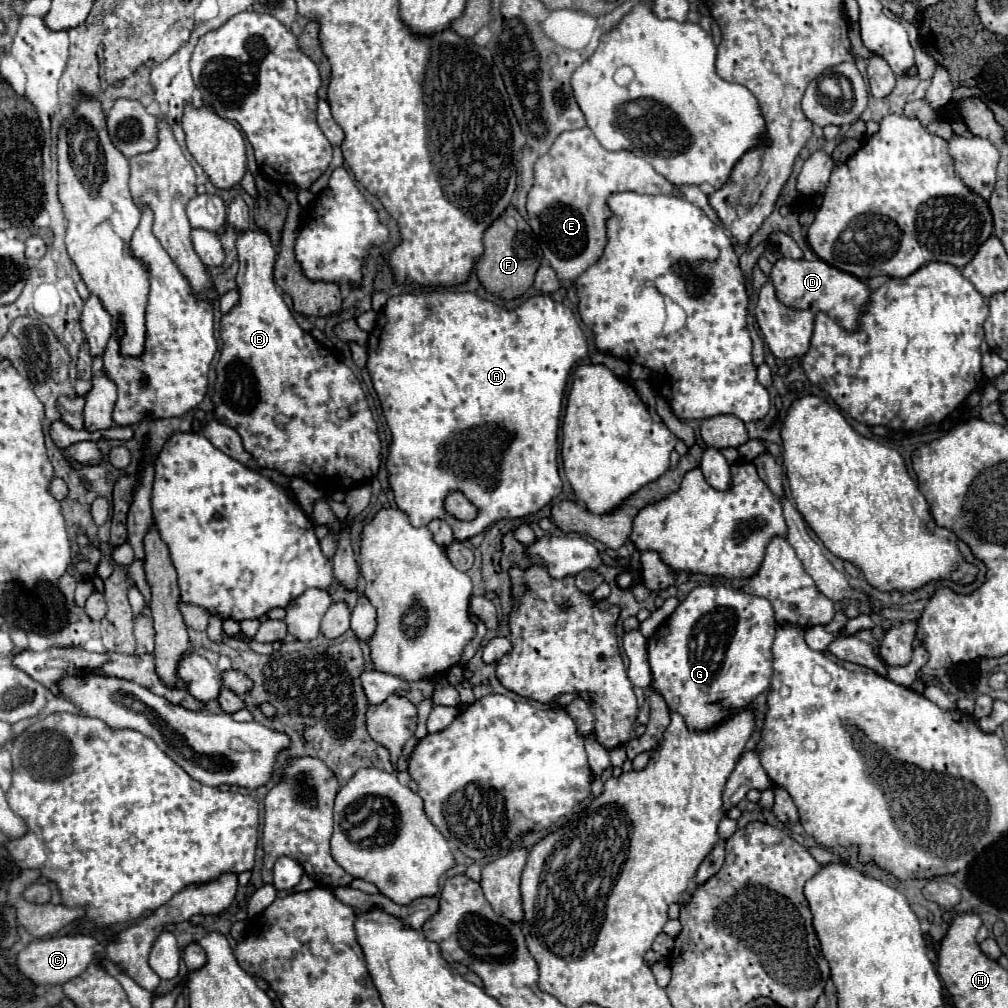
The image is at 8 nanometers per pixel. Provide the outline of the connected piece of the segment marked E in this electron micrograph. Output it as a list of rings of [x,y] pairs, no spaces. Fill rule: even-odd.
[[[581,127],[575,131],[565,131],[557,137],[553,147],[535,163],[535,183],[527,195],[527,213],[529,225],[541,243],[543,259],[555,269],[563,287],[571,287],[575,279],[587,271],[601,255],[607,245],[607,219],[611,217],[611,209],[607,205],[607,197],[617,191],[635,191],[635,193],[663,193],[663,195],[681,195],[677,185],[659,175],[645,159],[629,153],[629,151],[607,151],[595,139],[589,127]]]

